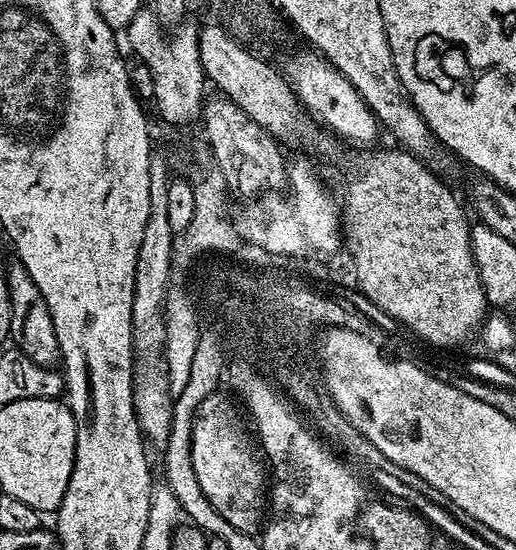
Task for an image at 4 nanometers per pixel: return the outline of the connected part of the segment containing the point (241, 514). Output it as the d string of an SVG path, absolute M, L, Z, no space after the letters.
M219 391L204 399L204 403L200 403L198 413L194 416L192 467L196 471L196 479L200 479L200 487L204 487L204 495L208 495L208 503L212 503L212 507L216 507L216 511L220 511L220 515L224 515L224 519L232 523L232 527L238 528L242 533L253 534L263 524L264 510L268 505L268 473L251 430L247 426L246 430L234 418L238 409L224 393Z

